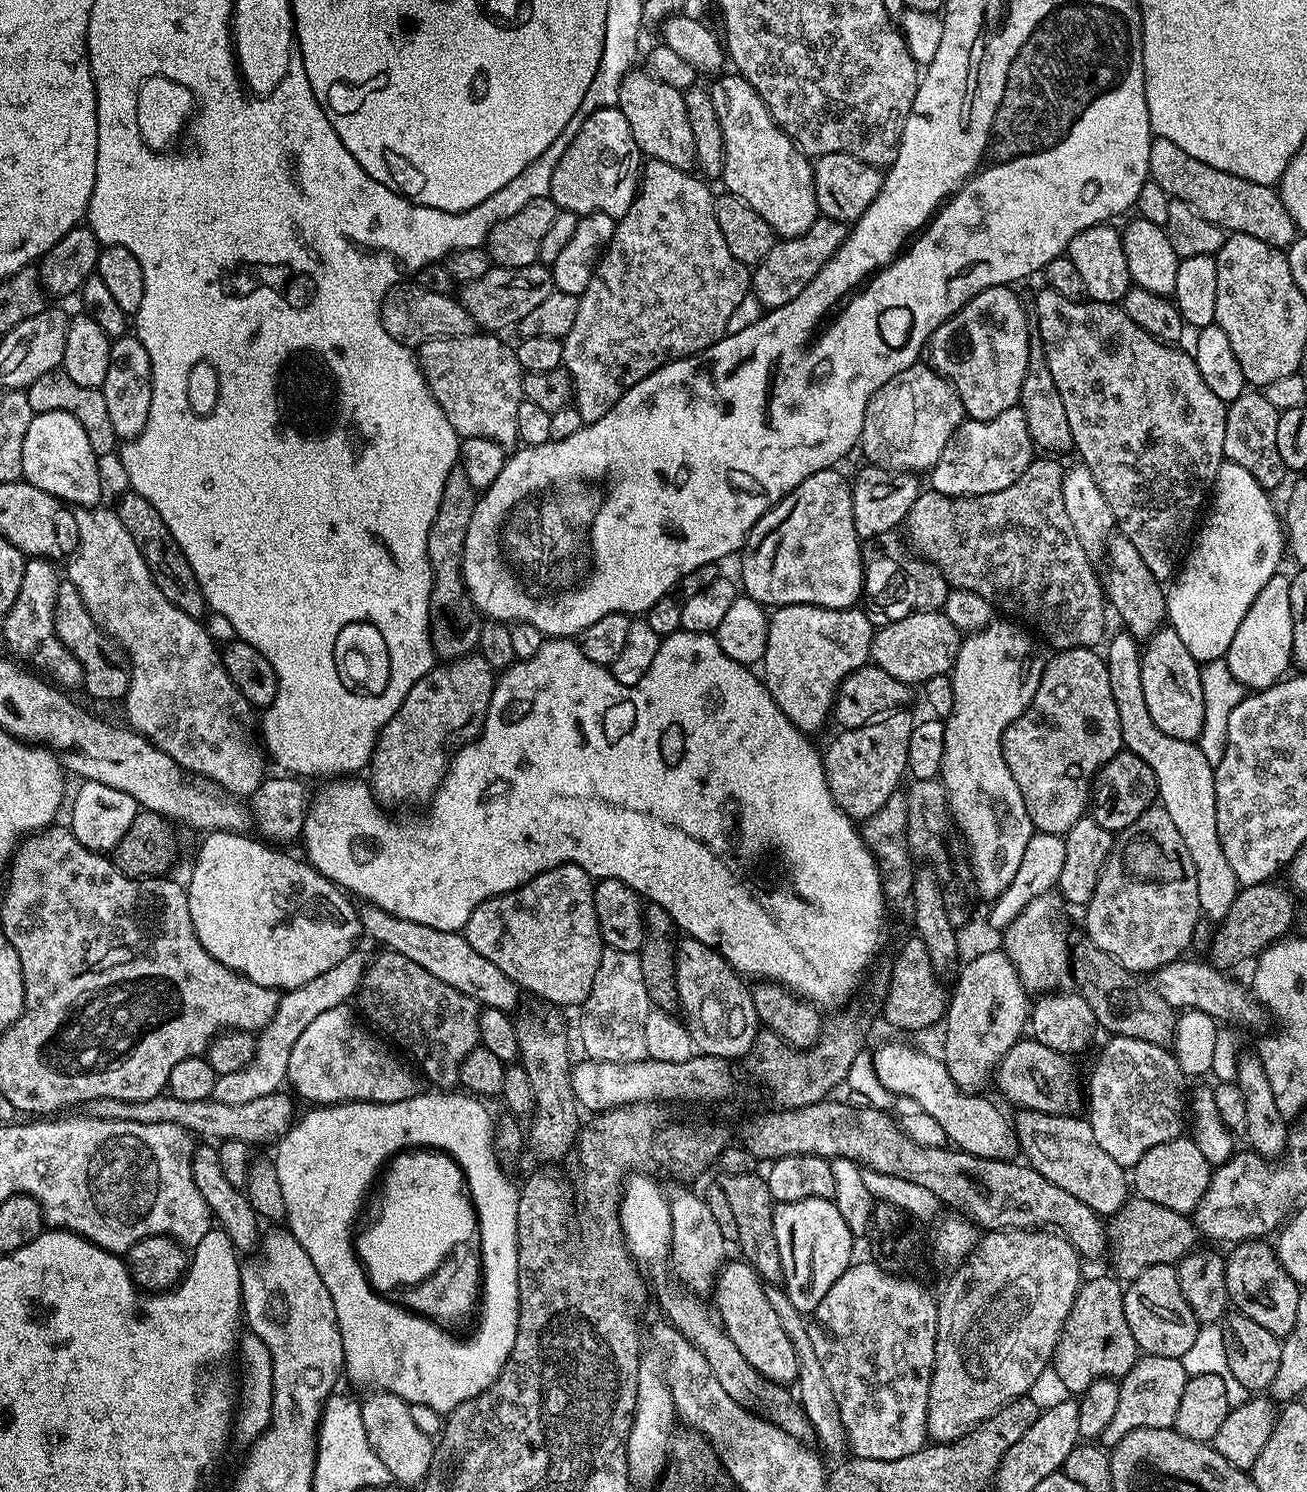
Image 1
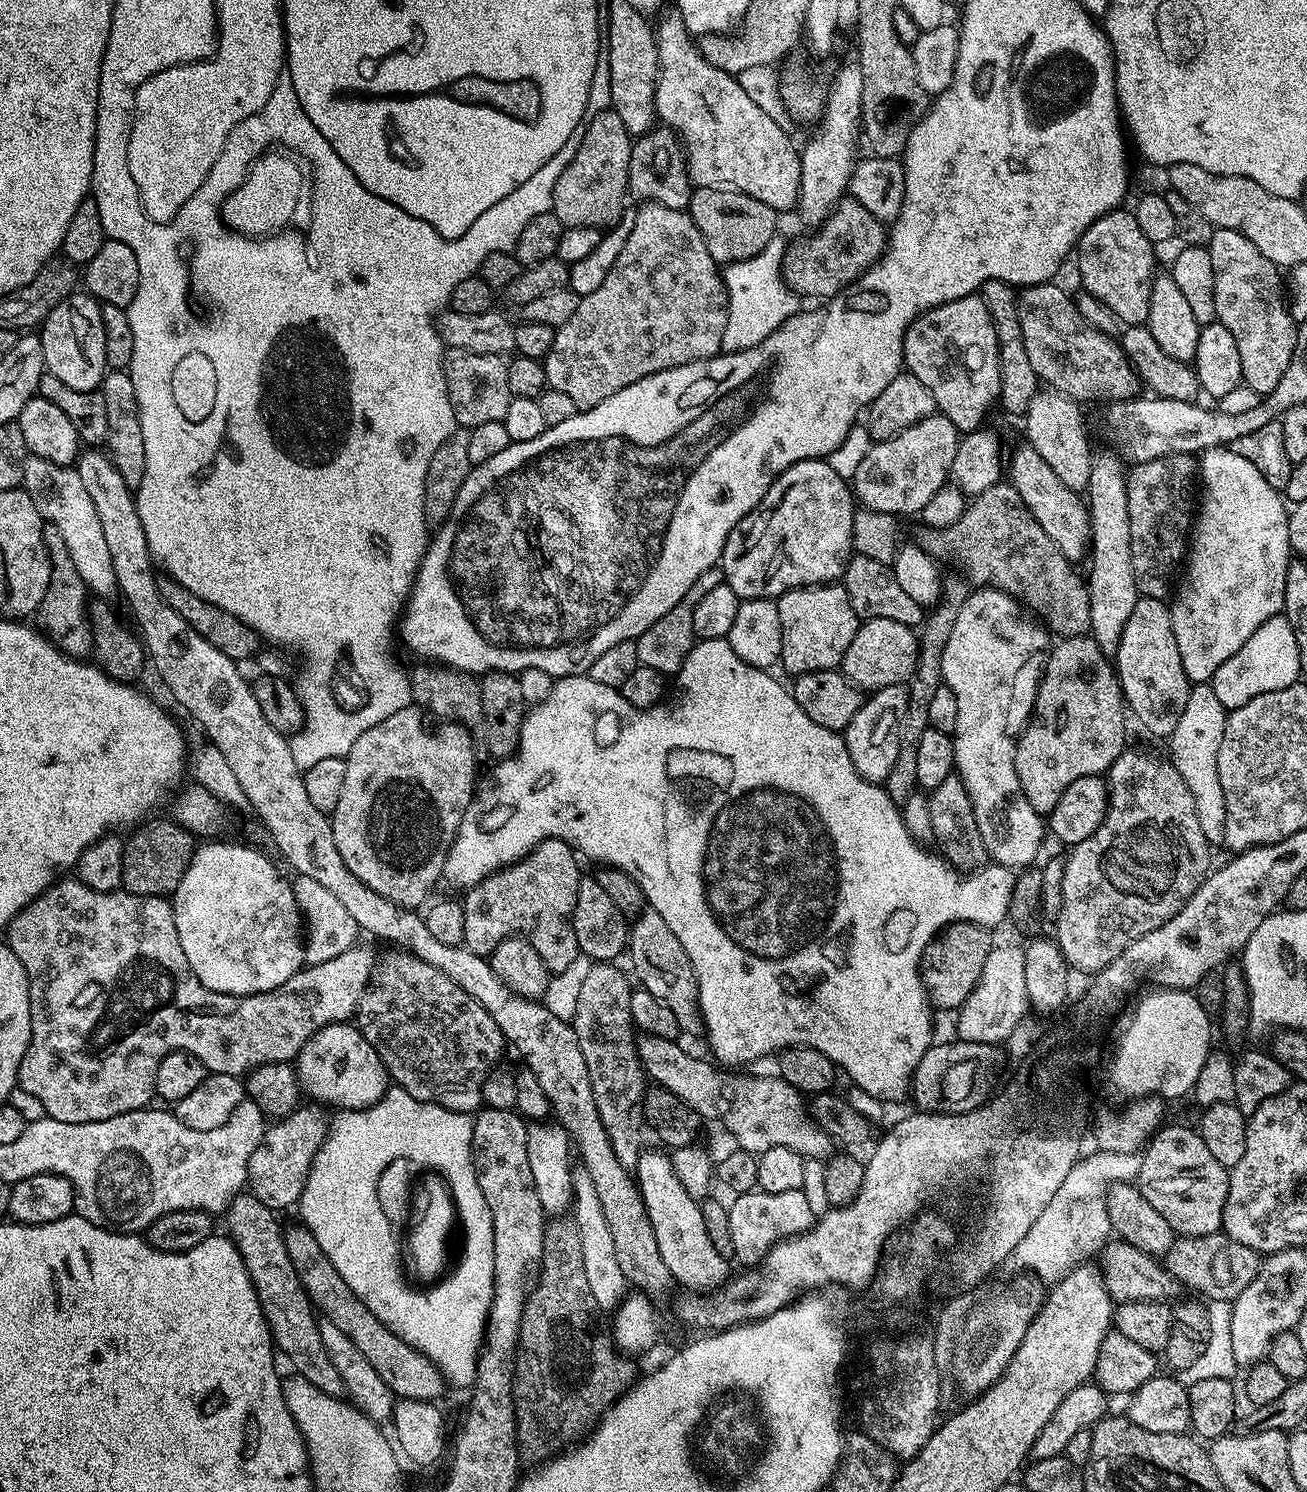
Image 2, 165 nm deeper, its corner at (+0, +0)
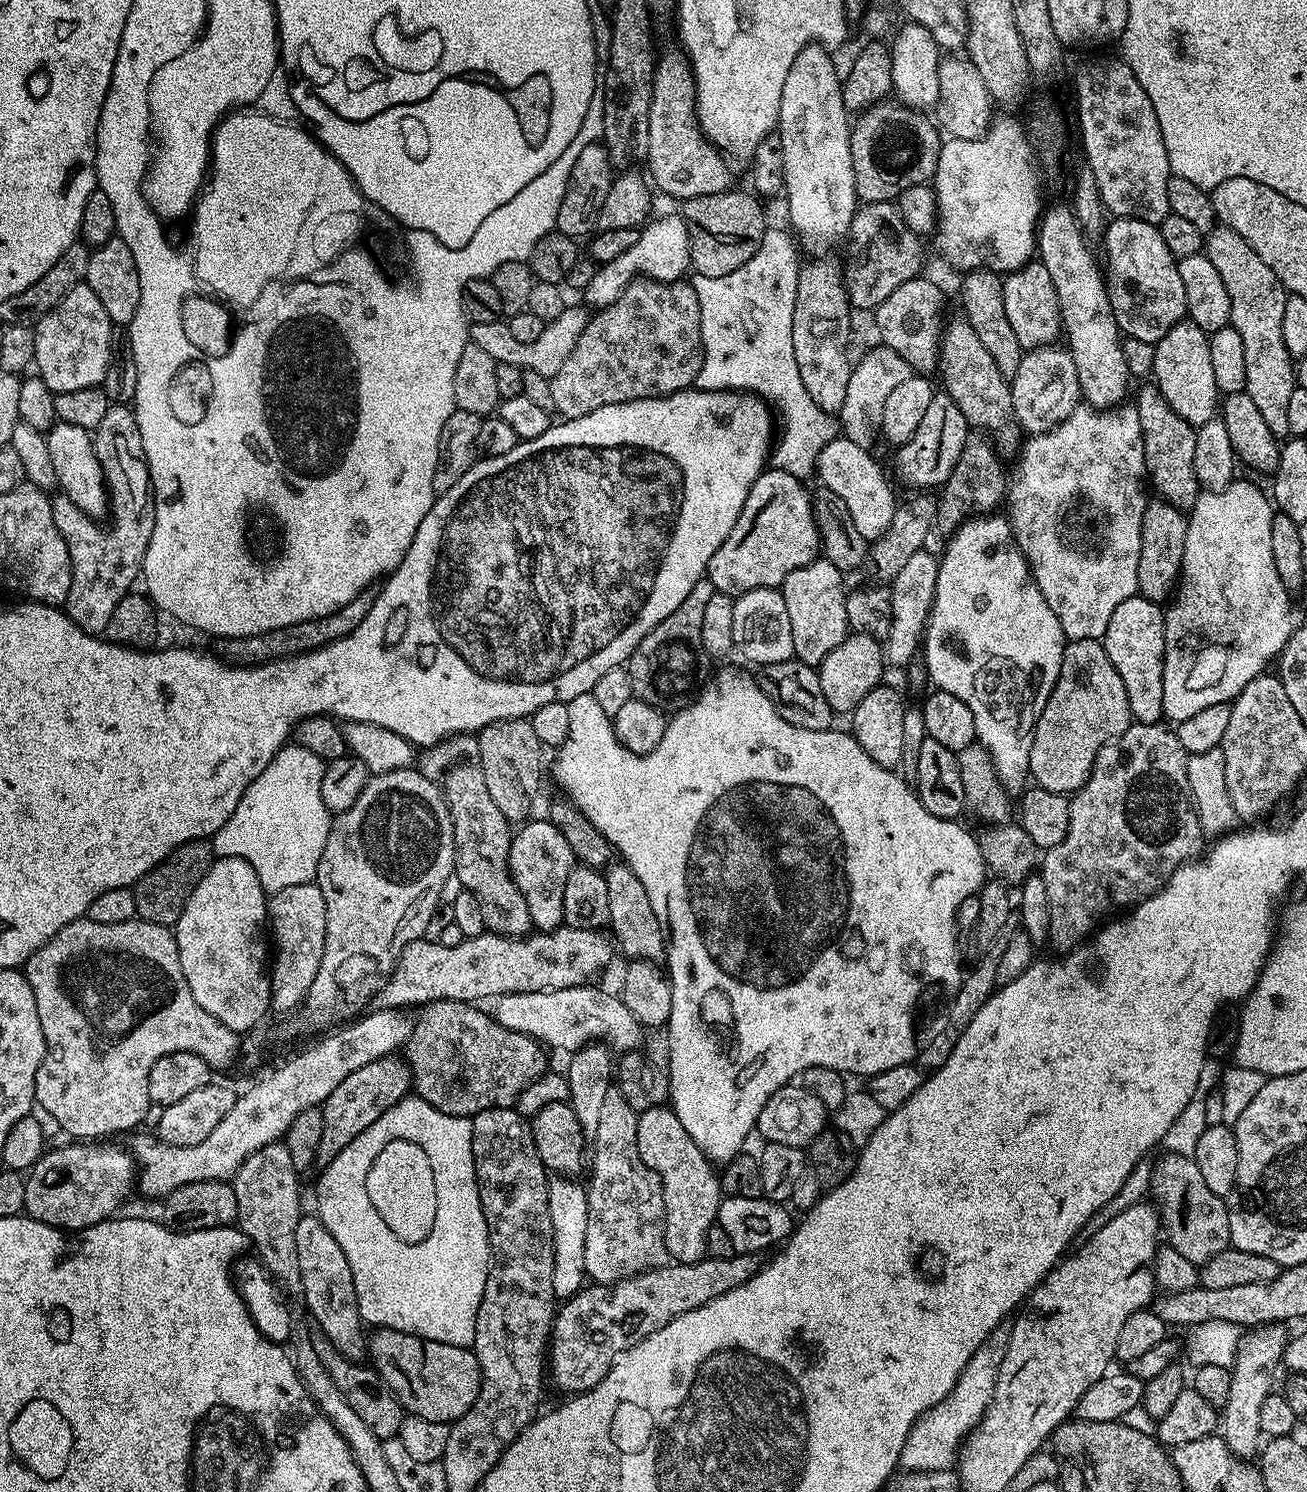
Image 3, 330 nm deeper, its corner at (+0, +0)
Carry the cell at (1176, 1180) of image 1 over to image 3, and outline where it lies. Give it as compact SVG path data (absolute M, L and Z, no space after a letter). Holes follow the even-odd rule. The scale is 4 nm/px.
M1162 1156L1152 1169L1150 1196L1160 1213L1163 1235L1167 1243L1182 1254L1182 1258L1197 1266L1206 1265L1214 1254L1222 1254L1222 1250L1232 1243L1225 1197L1213 1194L1206 1186L1193 1157Z

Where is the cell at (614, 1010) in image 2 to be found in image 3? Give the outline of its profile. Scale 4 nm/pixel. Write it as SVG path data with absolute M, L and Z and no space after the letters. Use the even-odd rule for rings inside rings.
M612 1090L606 1094L603 1101L603 1107L600 1111L599 1125L597 1136L594 1139L596 1149L590 1152L590 1168L592 1164L592 1177L586 1181L587 1196L589 1202L589 1221L586 1222L586 1276L591 1283L594 1284L617 1284L619 1280L625 1280L631 1276L637 1276L643 1272L648 1272L651 1268L662 1268L669 1263L670 1257L666 1250L666 1242L664 1241L664 1195L662 1194L662 1182L658 1178L658 1174L654 1170L650 1170L646 1166L646 1162L642 1162L642 1158L638 1154L638 1122L636 1121L638 1113L629 1106L626 1098L618 1090Z

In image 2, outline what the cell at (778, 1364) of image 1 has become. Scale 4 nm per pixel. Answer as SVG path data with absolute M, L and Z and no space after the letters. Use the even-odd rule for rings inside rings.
M641 1151L634 1169L634 1179L658 1242L658 1254L662 1254L662 1262L666 1262L666 1270L670 1270L673 1281L677 1285L685 1284L688 1287L685 1289L696 1294L707 1294L727 1284L730 1279L729 1257L714 1250L710 1234L706 1234L701 1201L693 1198L686 1186L682 1186L682 1178L678 1178L674 1170L671 1155L667 1151Z

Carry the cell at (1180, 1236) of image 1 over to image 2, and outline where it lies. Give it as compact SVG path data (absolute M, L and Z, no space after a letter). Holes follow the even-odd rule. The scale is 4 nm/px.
M1223 1231L1215 1232L1209 1236L1186 1236L1177 1239L1162 1263L1181 1286L1192 1292L1201 1292L1208 1296L1209 1301L1227 1300L1229 1302L1238 1298L1250 1282L1260 1272L1262 1263L1261 1253L1250 1250L1250 1246L1242 1246L1242 1242L1234 1242Z

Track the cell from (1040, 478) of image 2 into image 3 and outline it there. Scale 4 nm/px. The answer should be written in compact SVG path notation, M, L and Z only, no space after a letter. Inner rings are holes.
M957 316L957 318L950 320L951 318L943 327L940 338L938 376L944 379L943 391L952 399L954 406L958 406L958 410L962 410L962 418L966 418L969 429L979 430L983 435L987 436L1001 457L1015 457L1022 447L1022 429L1014 414L1012 386L1009 377L1003 376L998 370L998 366L994 366L994 358L990 358L986 346L979 341L978 334L975 333L968 320L962 316Z

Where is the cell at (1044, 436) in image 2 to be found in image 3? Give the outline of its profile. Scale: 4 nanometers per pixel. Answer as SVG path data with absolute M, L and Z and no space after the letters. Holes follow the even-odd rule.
M1049 346L1025 351L1018 370L1010 377L1010 383L1014 414L1021 429L1028 434L1048 432L1051 428L1055 428L1078 407L1082 400L1078 386L1078 370L1074 370L1074 358L1064 346Z

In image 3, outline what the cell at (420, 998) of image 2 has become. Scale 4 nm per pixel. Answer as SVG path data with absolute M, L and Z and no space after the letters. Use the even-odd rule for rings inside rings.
M436 1000L433 1004L423 1005L419 1009L420 1017L415 1017L408 1043L402 1049L403 1059L408 1061L412 1072L415 1095L442 1110L442 1114L471 1118L482 1110L513 1107L518 1094L522 1094L522 1090L526 1090L526 1086L542 1073L549 1071L549 1053L539 1040L502 1026L480 1008L483 1007L467 1000Z

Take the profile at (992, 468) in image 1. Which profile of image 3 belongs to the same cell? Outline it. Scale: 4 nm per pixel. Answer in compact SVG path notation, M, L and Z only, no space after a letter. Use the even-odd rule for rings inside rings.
M921 550L910 554L906 566L902 566L902 570L898 570L896 577L890 581L892 622L888 639L882 644L884 659L889 665L907 666L917 657L924 639L924 630L928 627L928 615L932 613L939 569L939 559L935 555L932 557L928 550Z

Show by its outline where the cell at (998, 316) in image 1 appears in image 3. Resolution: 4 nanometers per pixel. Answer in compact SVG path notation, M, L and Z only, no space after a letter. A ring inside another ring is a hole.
M924 279L902 282L902 286L898 286L898 290L894 290L890 298L886 298L886 302L874 309L876 328L880 331L879 343L894 350L894 354L906 358L916 374L932 374L937 371L942 321L945 319L943 290L934 281Z

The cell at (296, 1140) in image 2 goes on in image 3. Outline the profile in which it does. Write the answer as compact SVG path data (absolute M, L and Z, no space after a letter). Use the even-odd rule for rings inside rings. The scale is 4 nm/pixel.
M399 1055L383 1056L362 1066L362 1070L354 1070L354 1074L347 1076L335 1088L334 1094L323 1102L322 1142L318 1144L316 1164L323 1166L334 1162L336 1155L350 1146L350 1142L354 1142L354 1138L358 1138L366 1126L374 1126L374 1122L378 1122L386 1110L393 1108L412 1091L412 1072L408 1068L408 1061Z

